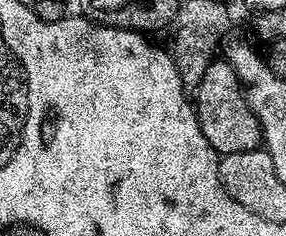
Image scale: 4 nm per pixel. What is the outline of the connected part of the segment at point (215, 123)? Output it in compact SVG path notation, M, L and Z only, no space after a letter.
M216 57L209 69L205 69L205 77L201 77L199 84L193 88L193 106L201 133L205 133L205 141L213 145L219 156L260 150L263 130L243 96L237 73L227 64L226 59Z

